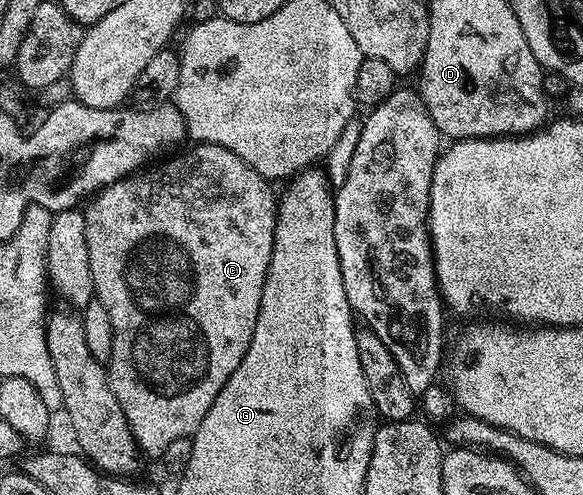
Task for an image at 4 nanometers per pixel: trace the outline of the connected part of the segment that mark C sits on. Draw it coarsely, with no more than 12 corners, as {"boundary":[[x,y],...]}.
{"boundary":[[194,144],[84,206],[139,451],[244,360],[276,190]]}

